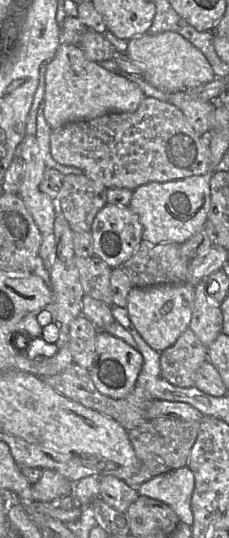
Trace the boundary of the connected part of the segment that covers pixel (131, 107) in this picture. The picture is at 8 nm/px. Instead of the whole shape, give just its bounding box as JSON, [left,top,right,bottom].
[44,43,146,130]

